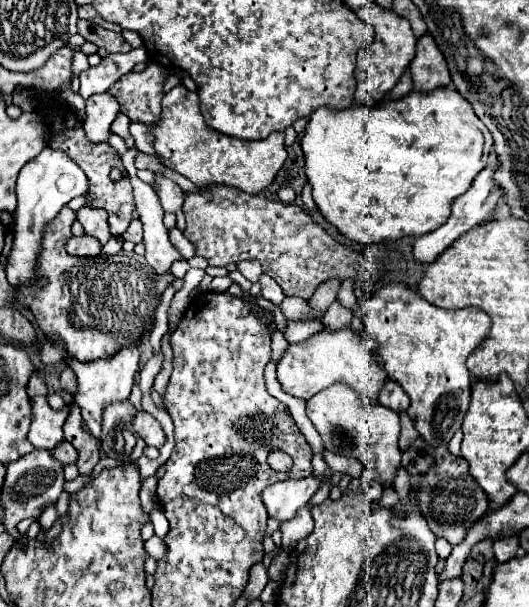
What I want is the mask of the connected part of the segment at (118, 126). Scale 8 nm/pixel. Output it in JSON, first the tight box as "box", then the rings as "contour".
{"box":[111,114,135,148],"contour":[[[119,114],[119,116],[115,118],[115,122],[111,124],[111,132],[117,134],[117,136],[121,136],[121,138],[125,140],[127,148],[133,148],[133,146],[135,146],[133,136],[131,136],[131,132],[129,132],[129,118],[127,118],[125,114]]]}

